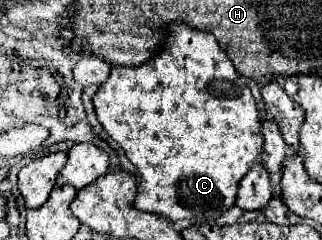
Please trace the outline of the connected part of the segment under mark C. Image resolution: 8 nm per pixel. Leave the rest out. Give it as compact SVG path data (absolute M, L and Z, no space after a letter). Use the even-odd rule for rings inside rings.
M175 21L175 23L167 25L165 29L167 29L167 37L165 37L165 41L161 45L163 49L155 55L155 59L149 59L147 63L141 63L137 67L111 67L109 79L93 95L93 107L95 107L97 119L103 125L103 129L107 131L107 135L111 139L115 139L123 147L127 159L139 169L141 179L139 179L137 197L135 197L135 207L137 209L147 211L147 213L155 213L155 215L163 215L169 221L189 219L189 221L195 221L195 223L211 223L211 221L219 219L229 207L235 205L235 193L237 193L239 181L251 169L251 163L255 163L257 157L261 155L261 151L263 151L261 123L259 123L255 99L253 99L249 87L243 83L241 75L235 71L233 63L223 53L223 49L219 47L219 43L215 41L215 37L211 33L205 33L205 31L199 31L199 29L191 29L189 25L185 25L181 21Z

